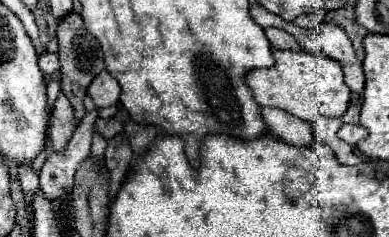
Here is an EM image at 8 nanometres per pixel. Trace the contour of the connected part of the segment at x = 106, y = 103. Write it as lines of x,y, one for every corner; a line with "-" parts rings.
102,71
90,83
88,95
92,97
92,101
94,101
96,107
112,107
112,105
118,105
120,85
114,81
114,77
110,73

